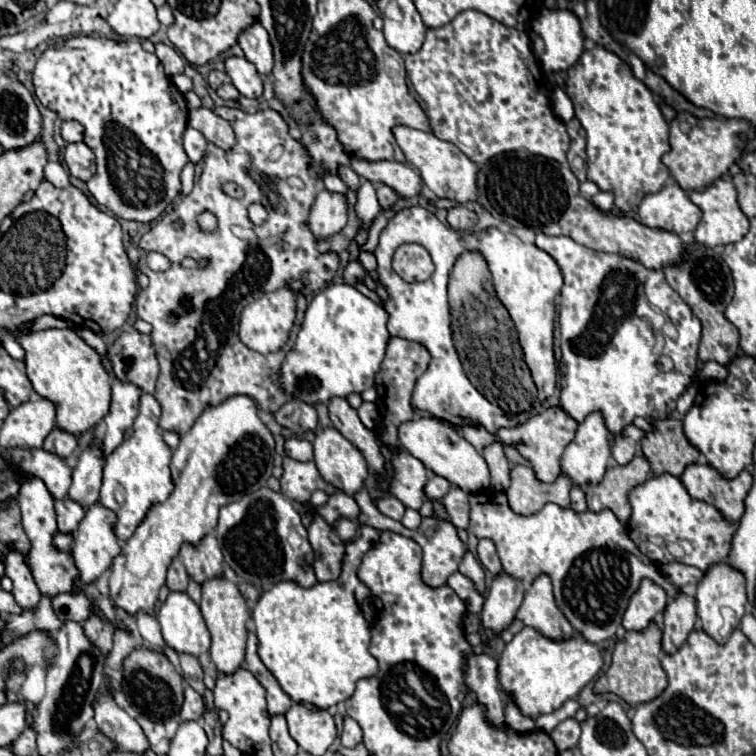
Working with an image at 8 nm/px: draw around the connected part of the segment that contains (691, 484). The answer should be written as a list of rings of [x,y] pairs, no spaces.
[[[697,462],[685,468],[681,482],[693,498],[717,506],[727,520],[739,522],[745,510],[743,500],[751,488],[753,476],[751,472],[743,470],[733,480],[727,480],[713,466]]]

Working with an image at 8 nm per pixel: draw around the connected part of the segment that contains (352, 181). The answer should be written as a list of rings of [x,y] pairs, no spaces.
[[[339,166],[339,168],[337,168],[337,176],[339,176],[349,188],[353,188],[353,190],[359,188],[359,176],[357,176],[349,166]]]

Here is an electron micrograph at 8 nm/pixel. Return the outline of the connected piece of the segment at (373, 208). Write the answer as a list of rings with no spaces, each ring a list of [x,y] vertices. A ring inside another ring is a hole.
[[[363,180],[363,182],[361,182],[355,210],[357,210],[357,214],[359,214],[359,218],[361,218],[361,226],[363,226],[361,232],[357,232],[357,236],[355,236],[357,244],[361,246],[361,244],[365,242],[365,238],[367,238],[367,228],[369,228],[369,224],[373,222],[373,218],[375,218],[375,216],[379,214],[379,210],[381,210],[381,206],[379,206],[379,202],[377,202],[377,196],[375,196],[375,188],[373,188],[373,184],[371,184],[369,180]]]

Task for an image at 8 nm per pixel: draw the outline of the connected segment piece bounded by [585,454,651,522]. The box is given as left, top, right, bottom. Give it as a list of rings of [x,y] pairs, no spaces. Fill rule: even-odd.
[[[639,454],[625,466],[615,466],[605,472],[605,478],[599,484],[587,484],[587,504],[589,510],[609,508],[621,522],[627,522],[631,516],[631,506],[627,502],[627,494],[631,488],[647,480],[651,474],[649,460]]]

